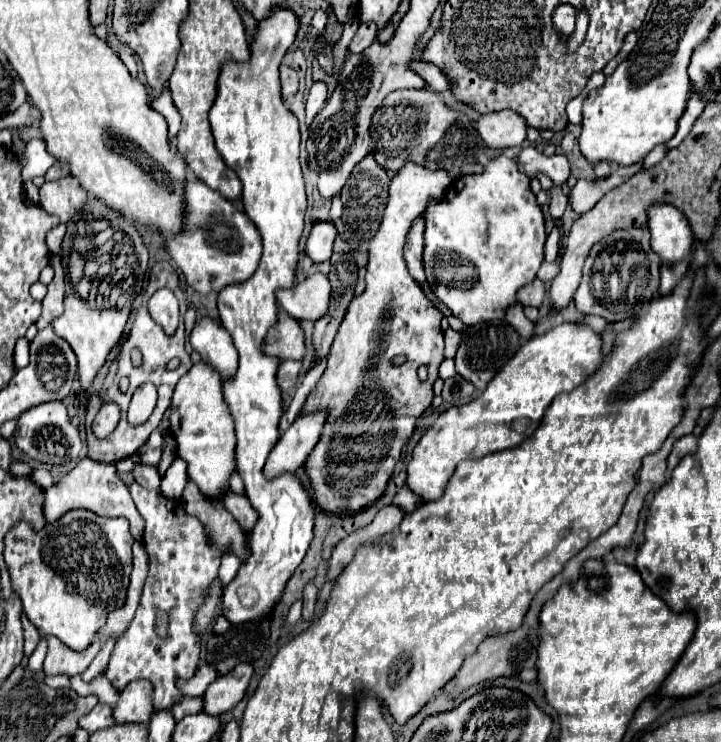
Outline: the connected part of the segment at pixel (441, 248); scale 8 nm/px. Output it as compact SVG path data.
M499 154L483 166L481 174L465 174L451 182L441 202L425 214L425 250L423 264L427 284L433 294L459 318L465 326L475 326L489 320L505 320L507 308L517 304L517 292L535 280L539 266L543 264L545 216L531 192L529 178L519 174L517 160Z

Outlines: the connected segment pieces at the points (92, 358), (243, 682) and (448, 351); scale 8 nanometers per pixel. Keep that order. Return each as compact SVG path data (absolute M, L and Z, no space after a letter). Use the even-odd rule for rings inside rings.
M69 290L69 294L65 294L65 312L53 322L53 328L61 338L65 338L69 342L69 346L73 348L73 352L77 356L77 362L79 362L77 374L79 374L79 386L81 386L83 394L93 384L101 366L107 362L109 352L121 340L130 312L131 302L127 302L121 310L117 310L117 308L97 310L97 308L87 306L87 302L83 298L77 298L77 294L73 290Z
M245 662L237 664L229 674L219 676L213 684L209 684L205 692L203 712L211 716L223 716L229 710L233 710L233 706L239 704L241 698L245 696L251 676L253 676L253 666Z
M447 330L445 332L445 358L453 358L453 354L457 352L457 346L461 342L461 332L455 330Z

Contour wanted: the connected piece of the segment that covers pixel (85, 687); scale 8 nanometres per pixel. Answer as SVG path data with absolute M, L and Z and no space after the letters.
M99 674L95 680L91 682L85 682L80 675L73 676L71 678L71 688L77 692L79 696L97 696L97 700L101 704L107 704L107 706L115 706L117 704L117 698L119 698L119 690L115 690L111 686L111 682Z

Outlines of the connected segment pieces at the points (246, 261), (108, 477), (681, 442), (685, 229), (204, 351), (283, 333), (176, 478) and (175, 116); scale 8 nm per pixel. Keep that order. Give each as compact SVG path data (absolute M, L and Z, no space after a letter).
M189 180L185 186L187 202L187 222L179 236L167 238L167 250L179 270L183 272L187 284L207 296L211 292L219 294L223 288L245 282L259 266L263 246L259 230L247 218L245 212L237 210L233 202L225 200L219 192L211 190L199 180Z
M83 458L61 482L45 490L45 504L43 504L45 522L55 522L57 518L61 518L61 514L69 510L77 510L77 508L85 508L85 510L91 510L107 518L127 518L131 524L133 538L137 542L143 540L143 530L145 530L143 518L137 512L127 486L117 476L115 464L103 464L103 462L93 462L91 458Z
M693 434L679 438L679 440L675 442L675 446L673 446L673 450L671 450L671 454L669 454L669 458L667 458L667 470L671 472L671 470L679 464L679 460L681 460L683 456L691 454L695 448L697 448L697 438L695 438Z
M667 204L649 208L651 246L663 264L677 264L695 252L695 234L681 210Z
M211 318L197 320L191 334L191 346L201 354L205 364L221 374L223 380L233 378L233 372L237 372L237 352L233 348L231 336L219 322Z
M279 310L279 320L269 330L263 350L269 356L277 356L279 360L303 360L307 348L301 322Z
M177 456L173 460L173 464L169 466L167 474L161 478L161 492L171 500L179 500L181 492L185 488L185 482L187 482L185 462L179 462L179 456Z
M163 88L163 92L151 102L151 108L157 110L161 116L165 116L167 124L169 124L169 138L175 138L179 132L179 124L181 124L181 116L177 112L177 108L173 106L173 98L169 94L167 88Z

